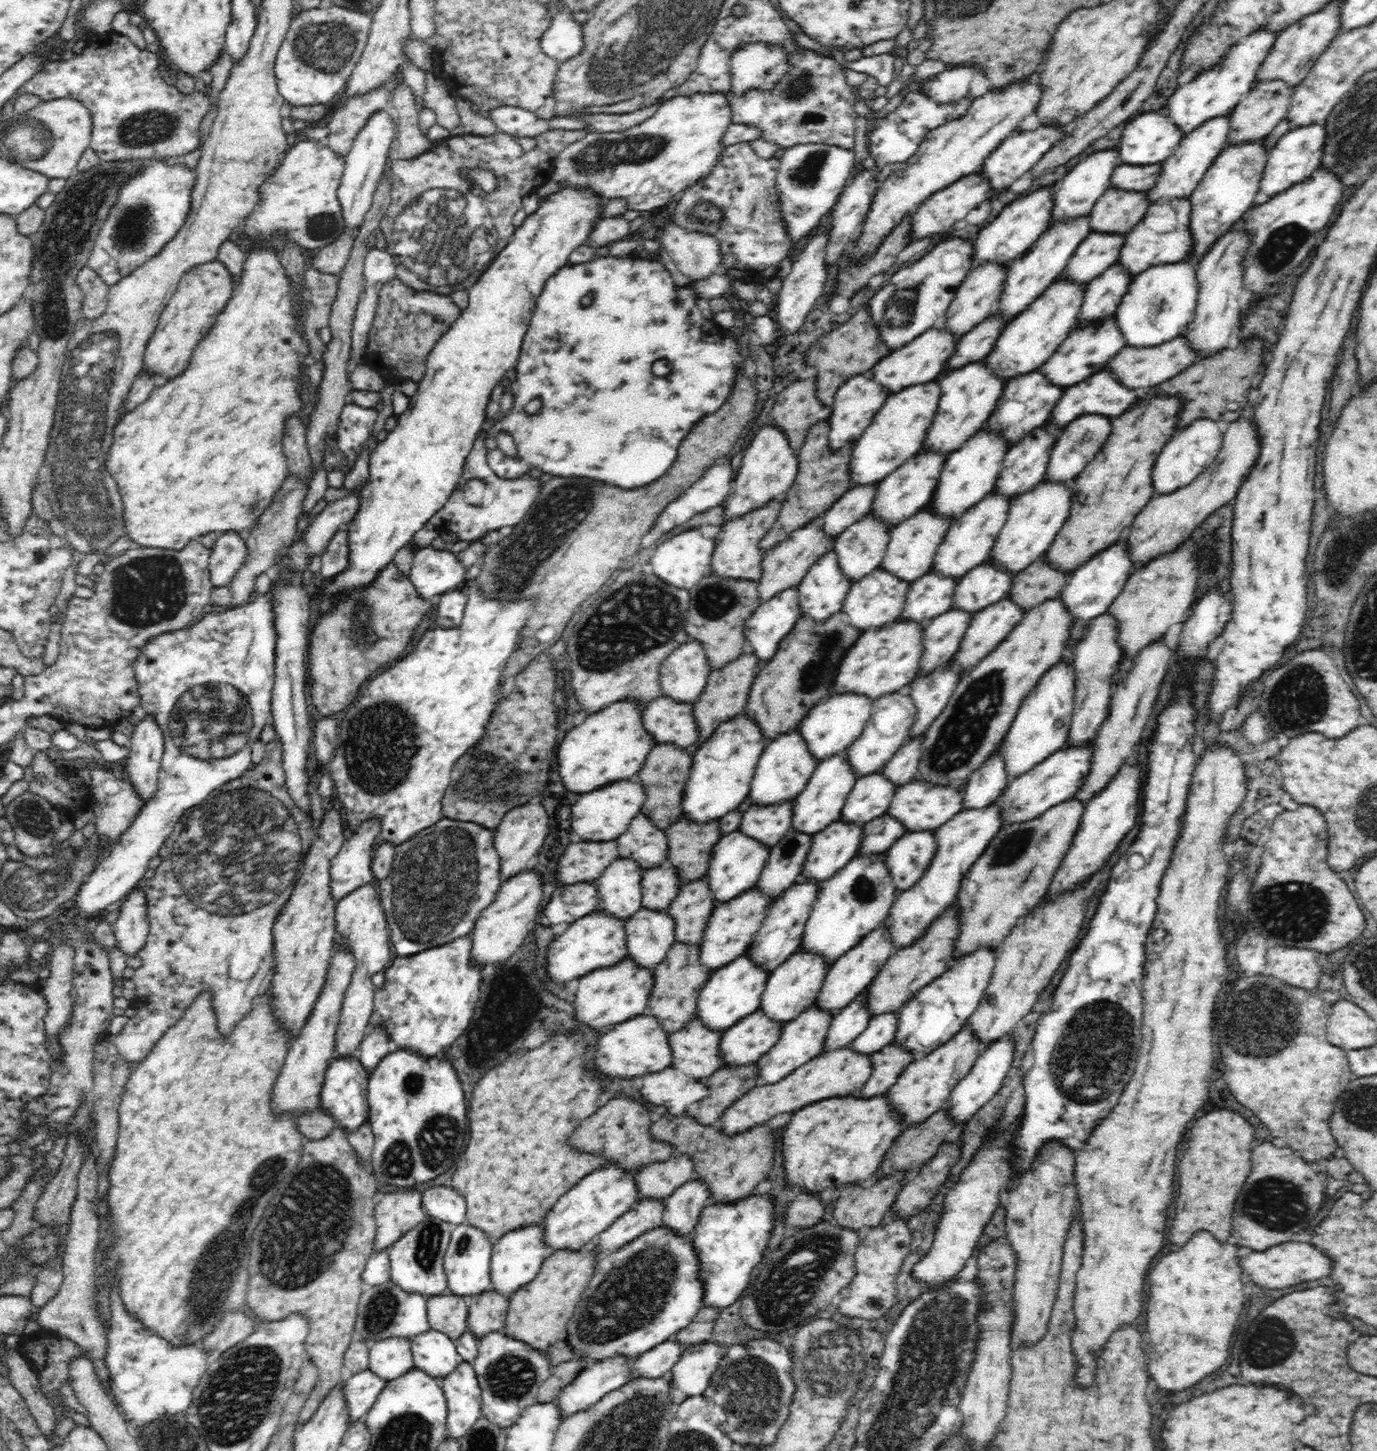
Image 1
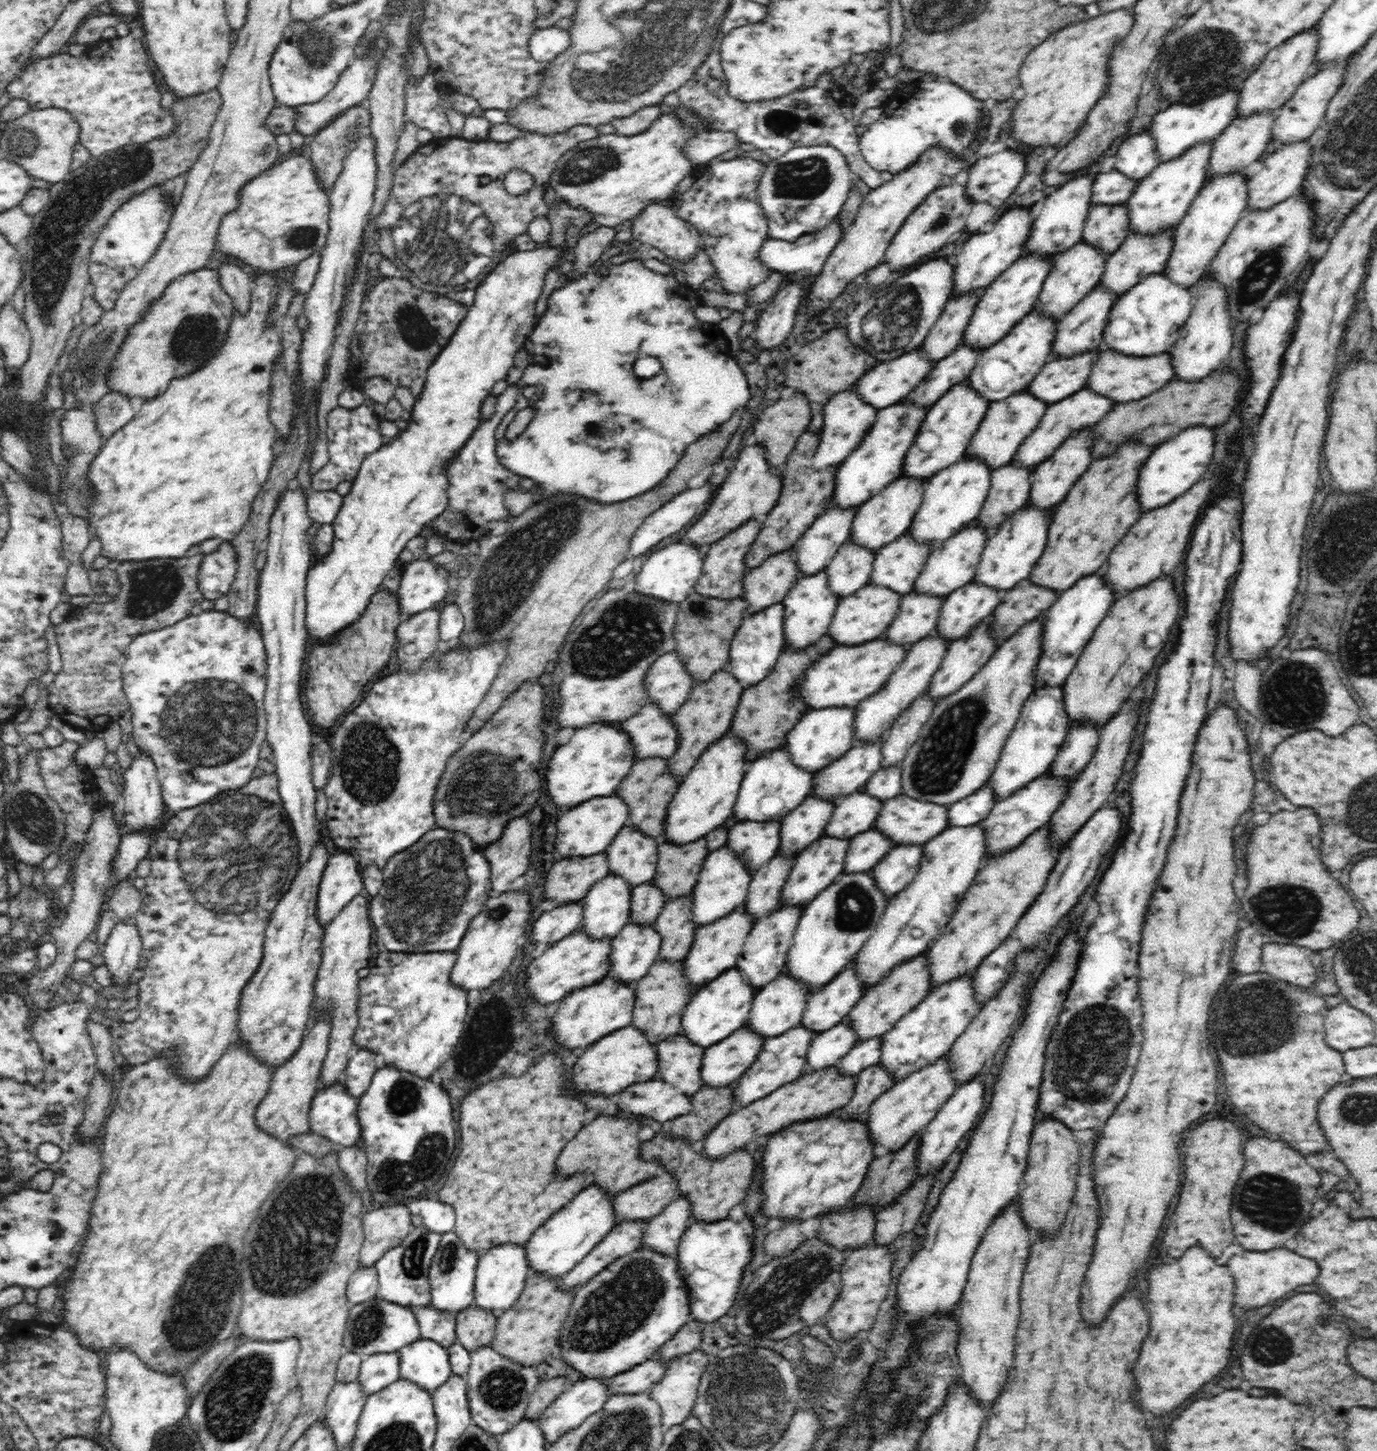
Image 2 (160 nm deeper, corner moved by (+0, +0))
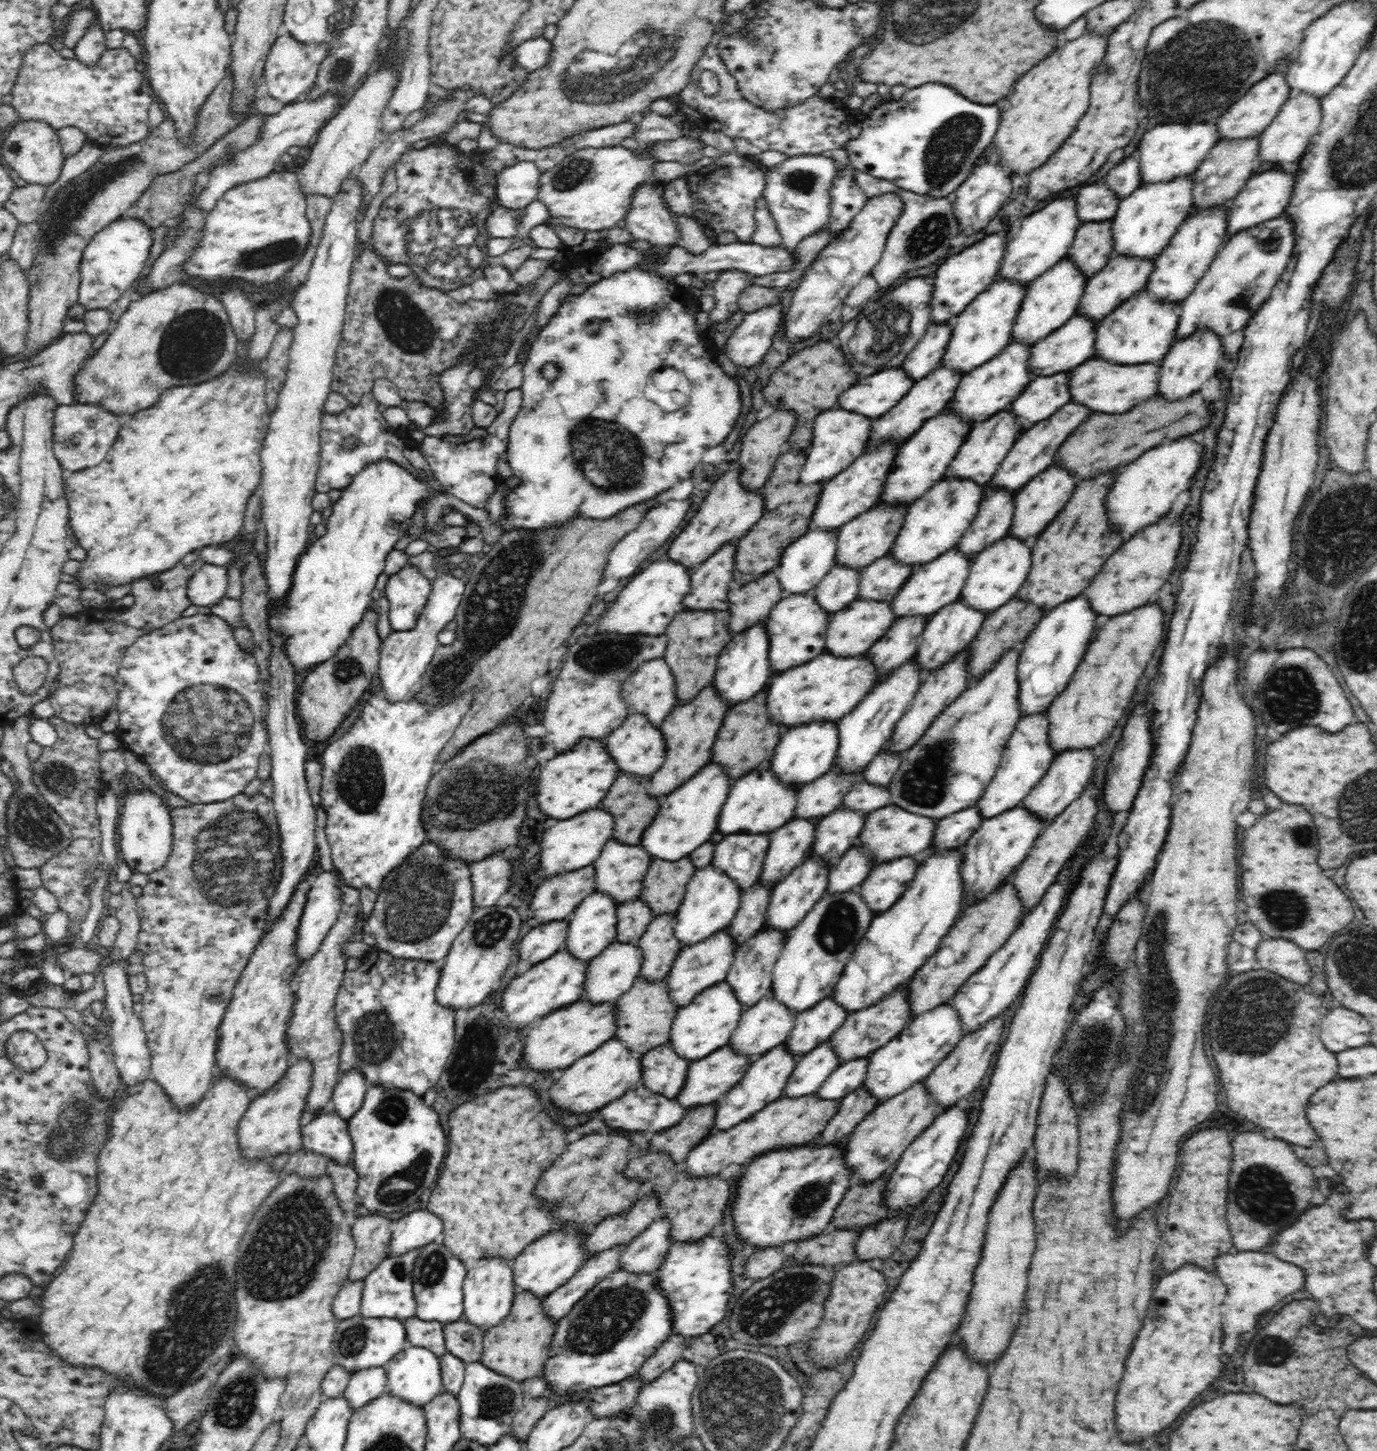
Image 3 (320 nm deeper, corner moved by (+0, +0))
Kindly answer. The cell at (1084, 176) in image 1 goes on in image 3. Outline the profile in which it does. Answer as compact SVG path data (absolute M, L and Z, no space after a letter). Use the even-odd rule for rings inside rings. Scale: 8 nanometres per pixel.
M1076 197L1052 199L1042 210L1018 220L1014 230L1009 233L1007 249L1000 264L997 278L1007 278L1013 282L1029 284L1051 270L1062 258L1067 256L1068 249L1074 240L1076 231L1081 225L1077 215Z

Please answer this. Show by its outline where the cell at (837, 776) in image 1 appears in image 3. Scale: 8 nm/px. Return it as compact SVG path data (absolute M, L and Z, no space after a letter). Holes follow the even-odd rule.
M795 818L769 833L769 847L759 882L775 886L808 856L818 819Z

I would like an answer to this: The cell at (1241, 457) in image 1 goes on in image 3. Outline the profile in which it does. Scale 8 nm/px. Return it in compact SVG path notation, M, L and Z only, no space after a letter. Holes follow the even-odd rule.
M1166 515L1156 524L1146 526L1146 529L1124 542L1118 551L1111 554L1099 573L1083 591L1090 603L1090 609L1101 621L1148 604L1168 580L1170 572L1176 566L1176 558L1180 550L1182 518L1170 524L1164 519L1165 517Z

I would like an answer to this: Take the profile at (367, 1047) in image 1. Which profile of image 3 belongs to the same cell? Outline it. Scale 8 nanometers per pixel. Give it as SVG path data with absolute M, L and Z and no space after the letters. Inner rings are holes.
M355 1068L342 1073L331 1098L333 1112L349 1121L362 1106L368 1087L365 1076Z

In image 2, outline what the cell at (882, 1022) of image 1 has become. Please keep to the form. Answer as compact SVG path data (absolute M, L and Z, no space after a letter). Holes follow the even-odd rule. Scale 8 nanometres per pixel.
M881 1037L860 1040L841 1058L835 1067L844 1076L858 1076L864 1068L878 1064L881 1055Z

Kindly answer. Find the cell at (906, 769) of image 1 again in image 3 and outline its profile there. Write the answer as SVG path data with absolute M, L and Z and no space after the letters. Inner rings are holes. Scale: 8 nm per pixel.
M862 780L852 786L852 790L844 795L841 808L857 810L862 814L868 814L877 808L890 804L888 786L874 786Z

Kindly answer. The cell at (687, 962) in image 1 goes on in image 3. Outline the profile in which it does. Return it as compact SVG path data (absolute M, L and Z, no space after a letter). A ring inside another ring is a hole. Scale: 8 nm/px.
M639 977L632 988L614 1002L618 1011L616 1012L615 1036L624 1043L626 1048L642 1055L658 1045L668 1043L672 1022L679 1009L671 1001L669 994L666 980L652 983Z

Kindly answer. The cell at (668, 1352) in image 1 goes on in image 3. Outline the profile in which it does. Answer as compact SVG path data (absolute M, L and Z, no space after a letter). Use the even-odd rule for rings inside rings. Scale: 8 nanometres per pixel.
M636 1376L626 1378L622 1382L597 1388L591 1394L592 1418L610 1418L627 1410L638 1396L644 1382Z

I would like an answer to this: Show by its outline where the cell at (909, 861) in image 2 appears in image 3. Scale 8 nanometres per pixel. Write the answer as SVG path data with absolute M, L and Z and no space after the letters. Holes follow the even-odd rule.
M915 856L894 858L874 866L860 885L860 896L876 914L888 910L906 892L918 866Z

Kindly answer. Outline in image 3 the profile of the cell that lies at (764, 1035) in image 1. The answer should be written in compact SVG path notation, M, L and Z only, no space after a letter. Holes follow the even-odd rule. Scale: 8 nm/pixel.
M725 1045L718 1050L714 1050L712 1054L708 1054L700 1060L691 1061L688 1067L686 1082L682 1086L682 1092L678 1094L677 1103L686 1111L696 1106L706 1106L706 1104L715 1104L717 1100L726 1095L741 1078L750 1063L759 1058L758 1056L741 1056L731 1050L731 1046Z

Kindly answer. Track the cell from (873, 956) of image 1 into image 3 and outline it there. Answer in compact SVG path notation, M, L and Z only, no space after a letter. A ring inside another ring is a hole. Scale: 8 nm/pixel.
M834 994L828 996L812 1009L796 1014L794 1027L784 1043L792 1054L800 1058L829 1040L843 1026L848 1015L835 1001Z

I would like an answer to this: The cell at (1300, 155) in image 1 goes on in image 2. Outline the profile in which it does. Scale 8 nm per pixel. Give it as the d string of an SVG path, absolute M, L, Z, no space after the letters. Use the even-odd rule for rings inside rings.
M1308 140L1278 145L1278 148L1262 162L1260 172L1247 180L1247 193L1249 196L1247 208L1266 210L1266 208L1272 208L1275 203L1284 202L1284 199L1300 194L1300 188L1307 170L1310 169L1312 151L1312 145Z

